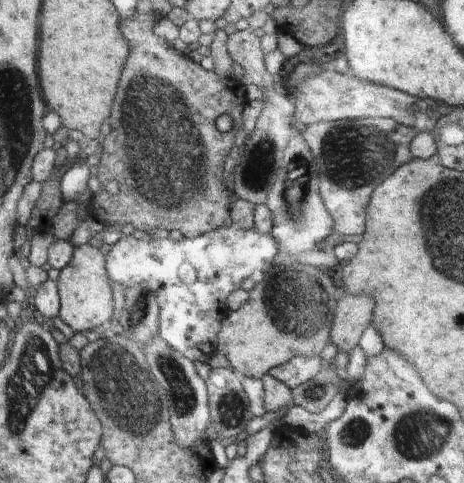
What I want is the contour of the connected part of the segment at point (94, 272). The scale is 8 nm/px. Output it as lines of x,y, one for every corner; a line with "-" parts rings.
90,243
75,247
70,262
60,271
57,287
60,297
59,317
77,332
99,331
114,314
114,300
110,290
109,276
106,276
107,262
104,254

